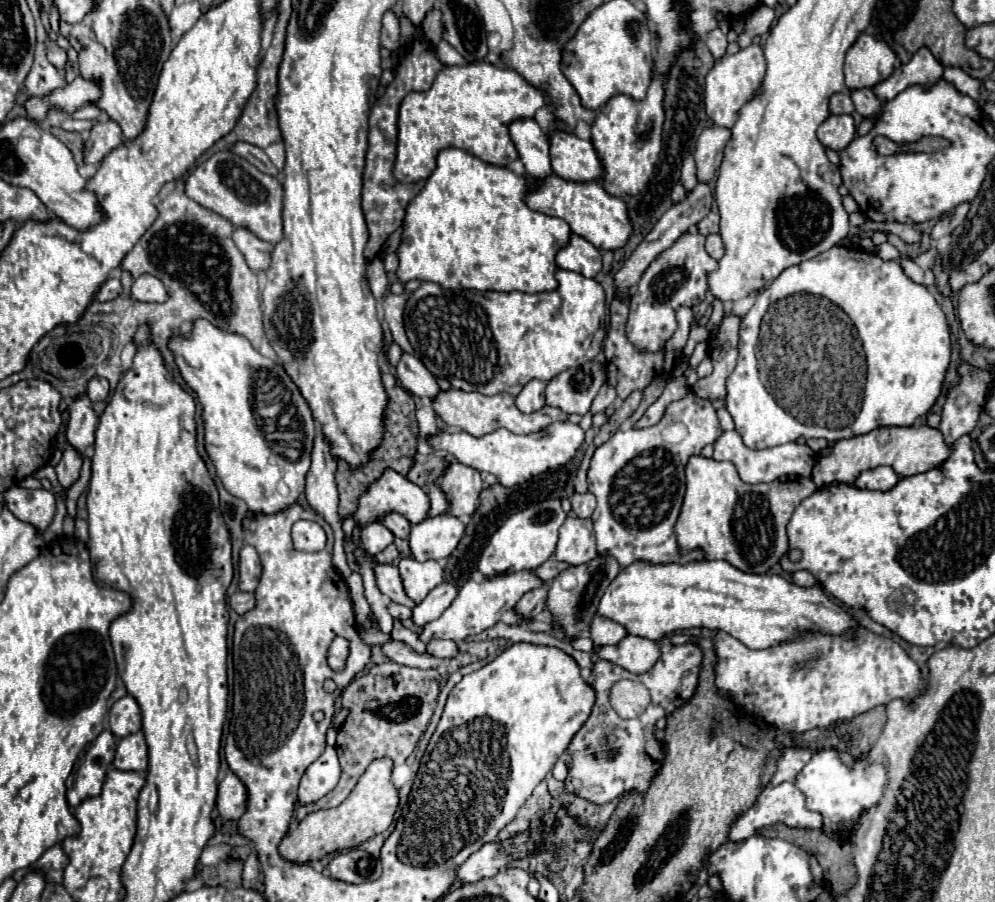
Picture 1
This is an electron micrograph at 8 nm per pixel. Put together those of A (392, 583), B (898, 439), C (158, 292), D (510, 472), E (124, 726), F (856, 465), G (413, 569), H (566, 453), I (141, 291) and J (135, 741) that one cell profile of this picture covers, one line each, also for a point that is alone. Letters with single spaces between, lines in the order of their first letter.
A
B F
C I
D H
E
G
J

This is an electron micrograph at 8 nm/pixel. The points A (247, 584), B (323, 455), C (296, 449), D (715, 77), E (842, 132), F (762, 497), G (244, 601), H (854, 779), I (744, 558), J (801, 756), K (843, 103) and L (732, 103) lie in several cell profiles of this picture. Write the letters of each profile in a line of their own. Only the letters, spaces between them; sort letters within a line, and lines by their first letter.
A
B
C
D L
E
F I
G
H
J
K

